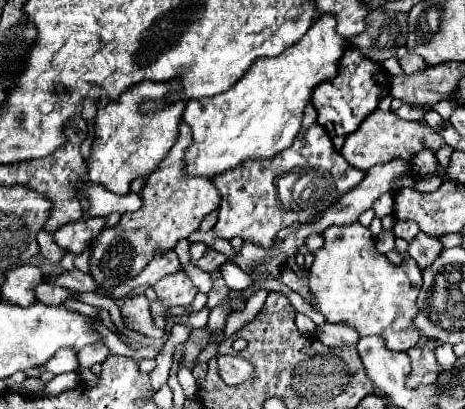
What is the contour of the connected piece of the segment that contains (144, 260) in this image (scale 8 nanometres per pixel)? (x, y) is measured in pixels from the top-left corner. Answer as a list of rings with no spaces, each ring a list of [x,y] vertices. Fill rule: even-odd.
[[[181,121],[177,143],[163,159],[159,169],[147,177],[145,187],[141,189],[141,209],[123,215],[115,227],[109,227],[93,241],[91,275],[101,289],[113,289],[123,281],[139,275],[159,249],[173,249],[179,239],[185,239],[193,231],[197,231],[199,223],[207,213],[215,211],[221,205],[219,191],[215,191],[211,179],[191,177],[183,171],[185,151],[191,145],[191,139],[191,127]]]

